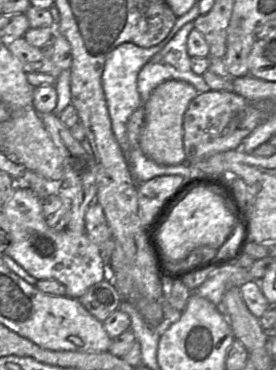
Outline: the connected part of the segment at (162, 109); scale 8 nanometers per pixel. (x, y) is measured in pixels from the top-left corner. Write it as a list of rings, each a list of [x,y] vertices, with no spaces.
[[[167,80],[158,85],[144,103],[145,117],[139,136],[142,152],[159,165],[177,165],[186,161],[183,146],[183,115],[190,101],[198,95],[196,88],[183,80]]]

